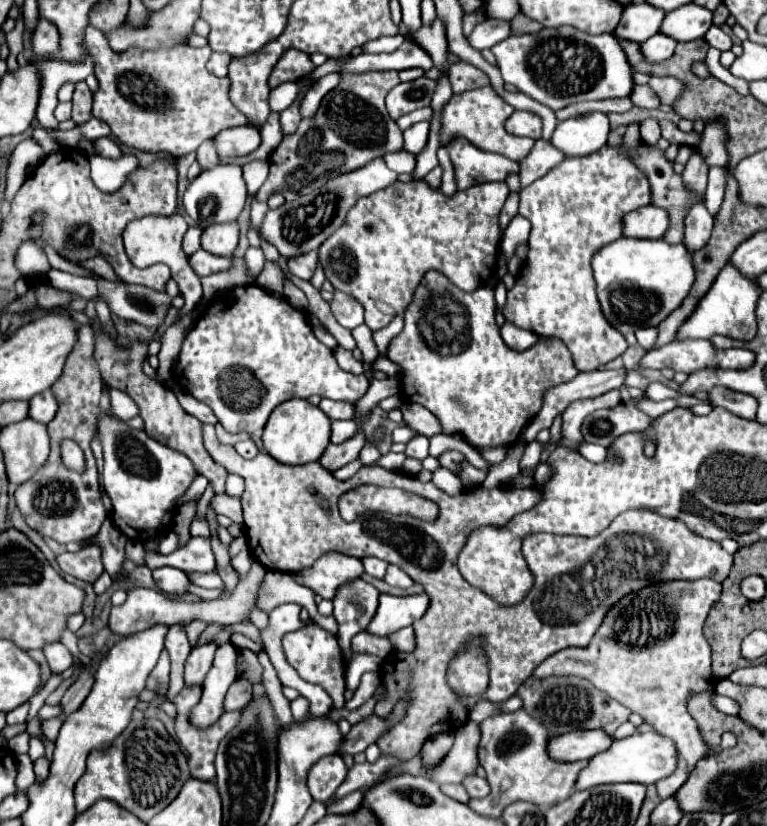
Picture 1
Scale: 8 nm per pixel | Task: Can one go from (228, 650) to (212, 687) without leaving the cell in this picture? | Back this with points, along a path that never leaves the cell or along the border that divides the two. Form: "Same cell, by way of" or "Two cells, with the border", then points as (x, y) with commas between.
Same cell, by way of (224, 672)

